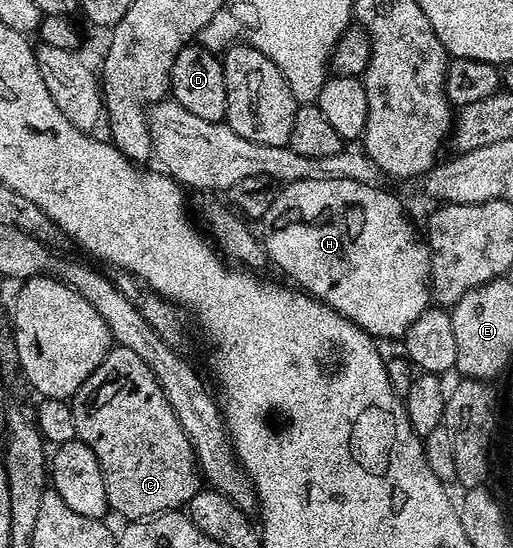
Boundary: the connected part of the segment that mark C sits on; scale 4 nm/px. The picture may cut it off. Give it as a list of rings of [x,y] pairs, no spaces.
[[[122,345],[110,348],[87,383],[83,383],[83,387],[73,394],[71,404],[77,440],[95,451],[103,471],[103,487],[107,491],[110,510],[125,517],[126,522],[144,521],[159,513],[180,510],[188,506],[190,499],[202,488],[203,478],[197,467],[193,444],[187,439],[175,411],[171,411],[171,403],[167,403],[167,395],[163,395],[159,379],[155,379],[151,367],[147,367],[147,363],[143,363],[135,351],[127,351],[127,347]]]

